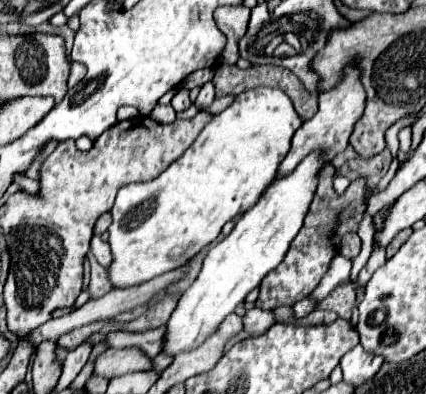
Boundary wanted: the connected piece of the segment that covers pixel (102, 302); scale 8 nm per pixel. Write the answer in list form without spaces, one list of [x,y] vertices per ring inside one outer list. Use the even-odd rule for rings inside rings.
[[[181,267],[181,269],[177,269],[177,271],[171,271],[171,273],[165,273],[165,275],[161,275],[161,277],[155,277],[155,279],[151,279],[151,281],[143,283],[143,285],[137,285],[137,287],[129,287],[129,289],[111,289],[107,295],[103,295],[103,297],[99,297],[99,299],[87,301],[83,307],[75,309],[73,313],[63,315],[63,317],[59,317],[59,319],[51,319],[51,323],[47,323],[47,325],[39,327],[37,331],[33,331],[31,337],[33,337],[35,345],[39,345],[39,343],[45,341],[45,339],[57,341],[63,333],[67,333],[67,331],[71,331],[71,329],[77,329],[77,327],[81,327],[81,325],[87,325],[87,323],[93,323],[93,321],[103,321],[103,319],[113,319],[115,315],[119,315],[119,313],[123,313],[123,311],[129,311],[129,309],[133,309],[133,307],[139,307],[139,305],[147,303],[159,289],[163,289],[165,285],[177,281],[177,279],[185,273],[185,269],[187,269],[187,267]]]

